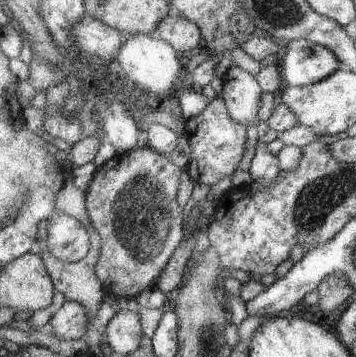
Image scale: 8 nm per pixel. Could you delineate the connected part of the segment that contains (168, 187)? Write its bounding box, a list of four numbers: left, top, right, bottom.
[86,145,189,301]

